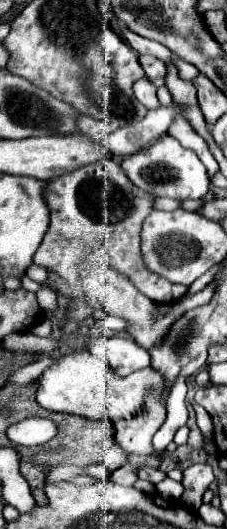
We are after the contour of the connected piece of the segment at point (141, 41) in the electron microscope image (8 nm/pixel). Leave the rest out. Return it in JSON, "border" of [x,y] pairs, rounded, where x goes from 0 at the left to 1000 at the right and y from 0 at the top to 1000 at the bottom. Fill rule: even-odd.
{"border":[[[533,45],[533,60],[542,60],[542,72],[551,72],[551,79],[604,98],[604,102],[665,102],[665,106],[683,106],[683,110],[700,110],[700,113],[753,113],[762,110],[762,102],[718,87],[718,83],[700,83],[700,79],[674,79],[674,76],[656,76],[656,72],[630,72],[630,68],[612,68],[612,64],[595,64],[595,60],[577,60],[551,45]]]}

